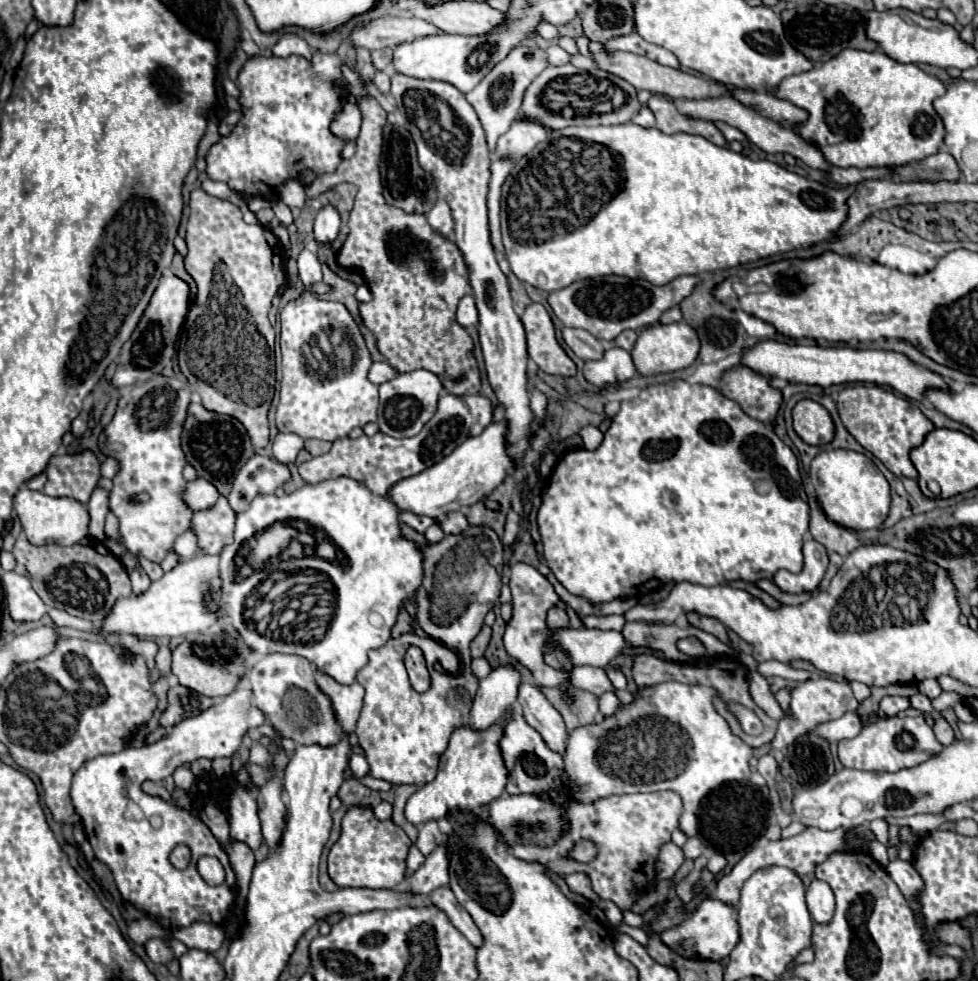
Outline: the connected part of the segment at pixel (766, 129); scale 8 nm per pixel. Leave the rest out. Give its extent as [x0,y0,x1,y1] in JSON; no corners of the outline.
[675,96,831,170]

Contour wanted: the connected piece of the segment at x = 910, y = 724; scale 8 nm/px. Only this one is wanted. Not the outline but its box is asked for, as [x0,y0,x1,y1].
[838,716,943,772]

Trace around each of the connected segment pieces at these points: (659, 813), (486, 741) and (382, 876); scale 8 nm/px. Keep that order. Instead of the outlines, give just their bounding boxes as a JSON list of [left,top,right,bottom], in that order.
[[513,790,681,910],[405,722,507,824],[329,808,411,888]]

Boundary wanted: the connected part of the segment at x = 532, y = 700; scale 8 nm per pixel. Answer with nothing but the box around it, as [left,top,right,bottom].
[517,682,567,754]

